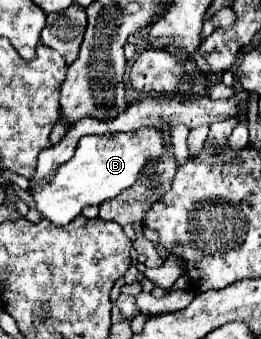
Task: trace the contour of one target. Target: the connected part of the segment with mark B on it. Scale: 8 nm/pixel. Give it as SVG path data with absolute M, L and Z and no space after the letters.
M142 128L136 132L120 134L102 134L102 136L84 136L76 148L76 154L70 162L58 168L52 182L42 180L30 192L36 200L36 210L44 214L52 224L64 226L74 220L84 206L102 204L108 198L118 196L122 190L130 188L138 174L148 162L158 162L164 156L164 132L160 128Z

